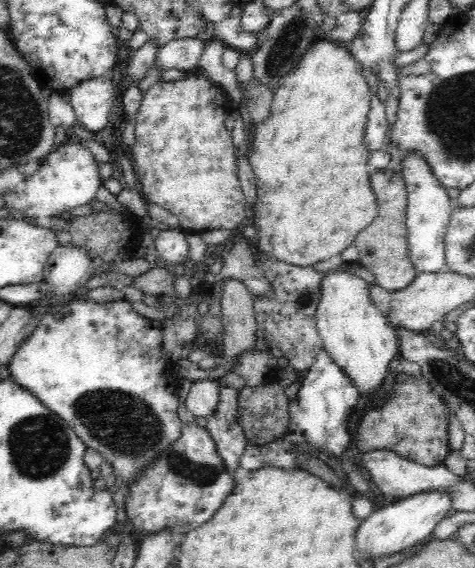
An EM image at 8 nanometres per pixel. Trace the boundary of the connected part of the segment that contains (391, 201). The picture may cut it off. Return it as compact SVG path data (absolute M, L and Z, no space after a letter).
M385 167L373 170L371 186L376 197L378 212L373 223L356 237L354 245L358 248L358 263L365 265L365 268L375 275L381 288L395 292L409 286L419 274L410 262L406 230L408 200L405 183L399 172Z

